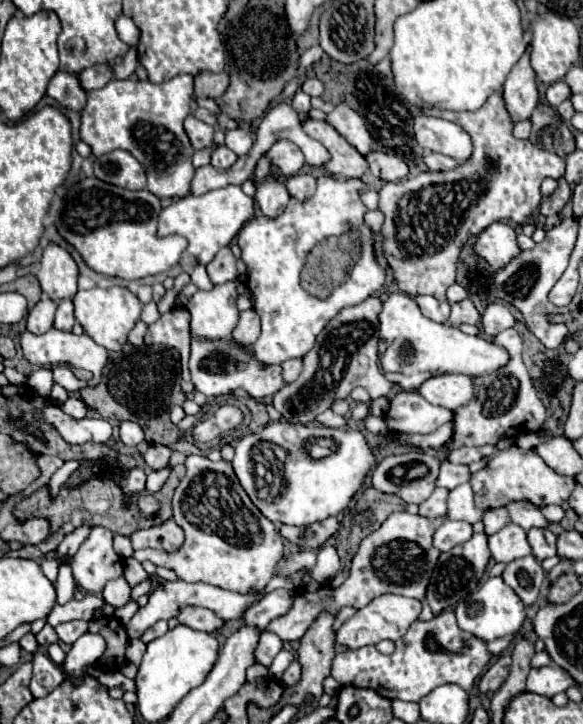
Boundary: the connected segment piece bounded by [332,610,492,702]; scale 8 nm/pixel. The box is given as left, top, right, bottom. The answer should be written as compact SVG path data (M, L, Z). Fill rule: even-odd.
M444 610L438 616L434 616L430 622L424 620L416 620L408 632L396 642L396 650L390 656L380 654L374 646L366 646L366 648L358 648L358 650L344 650L340 654L336 654L334 662L332 662L332 678L340 684L340 686L354 686L354 688L372 688L376 690L380 696L386 696L390 700L398 698L398 700L408 700L408 702L420 702L426 694L430 694L436 686L442 684L458 684L460 688L464 688L466 692L472 690L474 680L482 674L484 666L490 662L492 654L486 648L486 642L476 638L470 632L464 632L458 628L456 624L456 616L454 610Z

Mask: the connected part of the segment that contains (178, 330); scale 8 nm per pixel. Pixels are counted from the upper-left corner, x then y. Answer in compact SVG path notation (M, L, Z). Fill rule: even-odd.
M172 308L168 314L154 324L150 324L146 336L146 344L166 344L174 346L182 356L182 392L190 396L194 386L188 374L188 356L190 356L190 312L186 308Z

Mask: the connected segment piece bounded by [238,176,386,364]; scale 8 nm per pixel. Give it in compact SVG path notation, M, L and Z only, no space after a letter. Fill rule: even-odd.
M320 176L314 196L308 200L292 198L286 210L276 216L256 216L244 224L238 234L238 246L242 248L242 262L248 268L248 292L254 296L254 310L262 320L262 334L254 342L254 354L264 364L282 364L290 358L302 358L326 326L342 308L360 304L368 296L376 294L386 282L386 268L374 256L374 232L364 224L366 206L360 200L360 180L338 180L334 176ZM346 228L358 228L364 250L358 264L346 276L342 288L334 288L326 300L310 296L300 286L302 264L316 240L326 236L338 236Z

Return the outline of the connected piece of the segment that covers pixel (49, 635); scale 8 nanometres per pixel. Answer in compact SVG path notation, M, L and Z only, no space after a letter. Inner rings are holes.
M46 624L46 626L36 634L36 640L38 640L40 646L48 646L48 644L58 642L58 636L56 636L56 630L54 630L50 624Z

